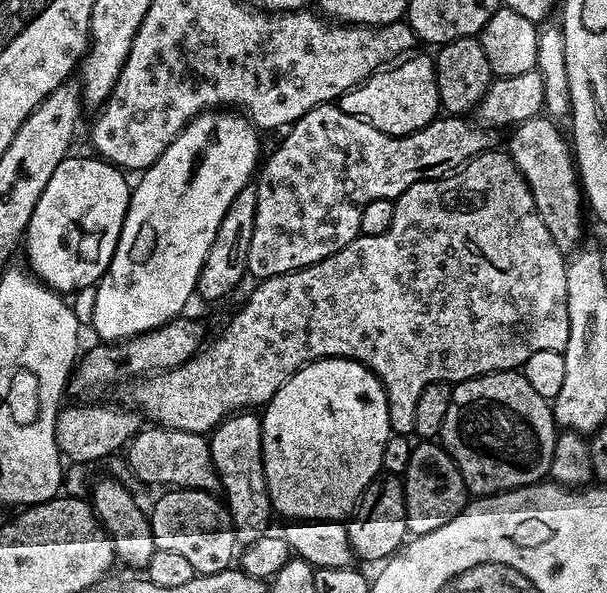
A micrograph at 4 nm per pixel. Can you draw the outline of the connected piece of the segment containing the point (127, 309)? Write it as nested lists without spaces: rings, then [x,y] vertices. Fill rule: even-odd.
[[[231,109],[200,111],[197,118],[190,119],[184,125],[179,136],[169,145],[169,149],[165,149],[165,153],[161,153],[161,157],[157,157],[155,164],[138,176],[139,184],[137,182],[134,184],[127,216],[121,229],[121,237],[117,241],[117,249],[113,253],[111,264],[107,266],[107,274],[99,280],[95,287],[93,317],[89,327],[90,330],[93,329],[100,335],[98,337],[100,340],[118,341],[131,339],[135,335],[145,334],[145,332],[155,330],[159,326],[165,326],[166,323],[173,322],[174,319],[180,318],[186,312],[183,310],[186,309],[191,295],[193,299],[193,296],[196,294],[199,286],[199,274],[205,265],[205,257],[209,257],[209,249],[213,245],[213,237],[217,237],[217,229],[221,225],[221,217],[225,217],[225,209],[229,209],[229,205],[233,205],[233,197],[237,197],[237,193],[241,193],[241,189],[252,182],[253,176],[260,166],[261,155],[259,159],[258,134],[260,135],[260,132],[255,124],[242,113],[236,113]]]

